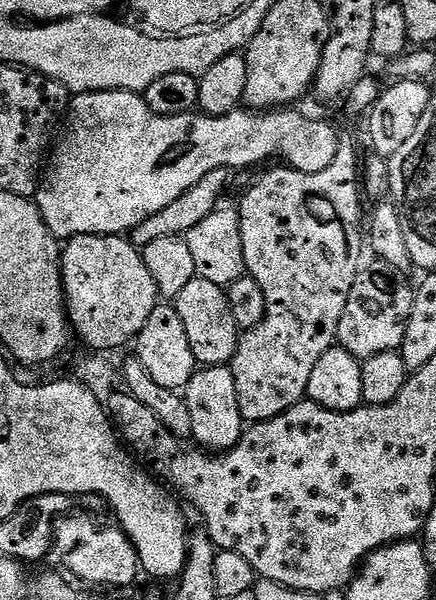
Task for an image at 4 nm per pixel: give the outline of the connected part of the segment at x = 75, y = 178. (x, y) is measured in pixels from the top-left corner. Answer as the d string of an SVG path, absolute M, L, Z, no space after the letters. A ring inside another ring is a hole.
M92 91L76 95L70 100L35 202L44 223L59 241L68 241L77 235L124 236L147 221L147 217L155 217L159 209L167 209L167 205L183 197L191 185L199 185L207 173L215 173L220 167L253 167L281 155L280 162L294 171L323 173L323 169L335 161L342 136L337 136L336 129L327 120L312 119L297 110L301 109L238 109L226 115L160 115L135 91Z

